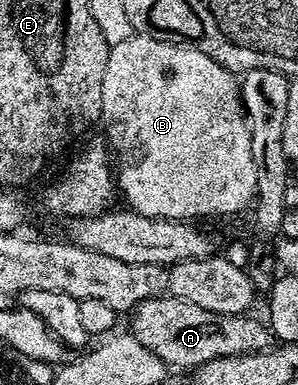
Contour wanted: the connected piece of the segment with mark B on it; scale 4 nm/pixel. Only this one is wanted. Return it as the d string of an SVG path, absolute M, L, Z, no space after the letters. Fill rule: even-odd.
M132 35L120 43L110 46L108 55L108 67L104 67L104 79L102 80L102 120L101 124L106 125L106 137L109 148L112 150L113 160L116 162L116 189L119 194L126 196L125 204L134 212L145 217L162 217L165 221L189 221L193 222L194 217L226 217L229 213L238 213L246 204L249 206L255 200L258 191L258 180L256 179L256 163L252 163L252 139L250 138L250 129L246 126L246 118L240 100L240 85L236 80L235 74L225 69L220 63L216 63L208 55L204 55L198 49L189 43L175 43L170 39L159 39L156 37L144 37L141 35Z

